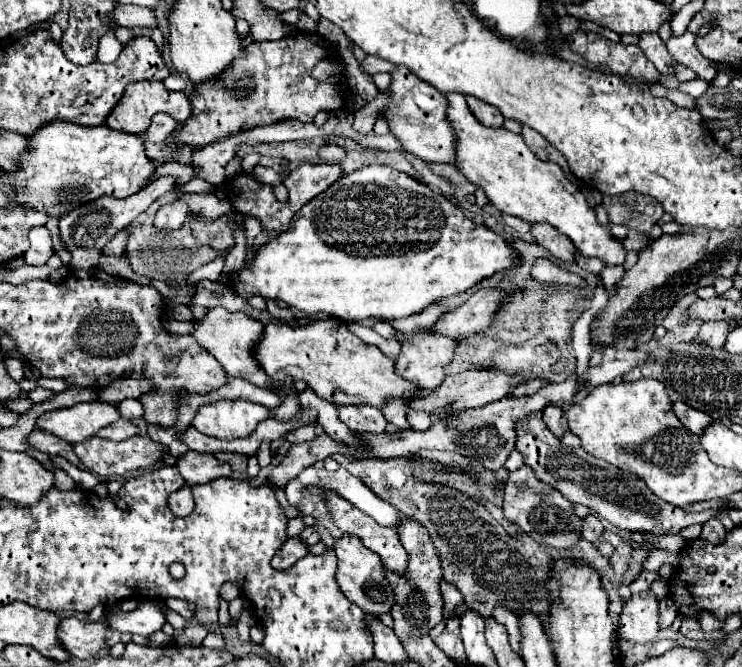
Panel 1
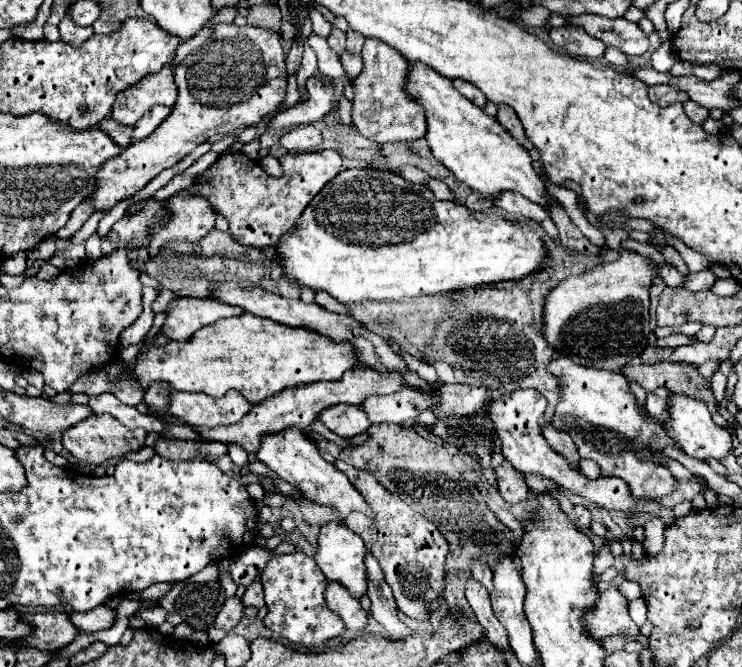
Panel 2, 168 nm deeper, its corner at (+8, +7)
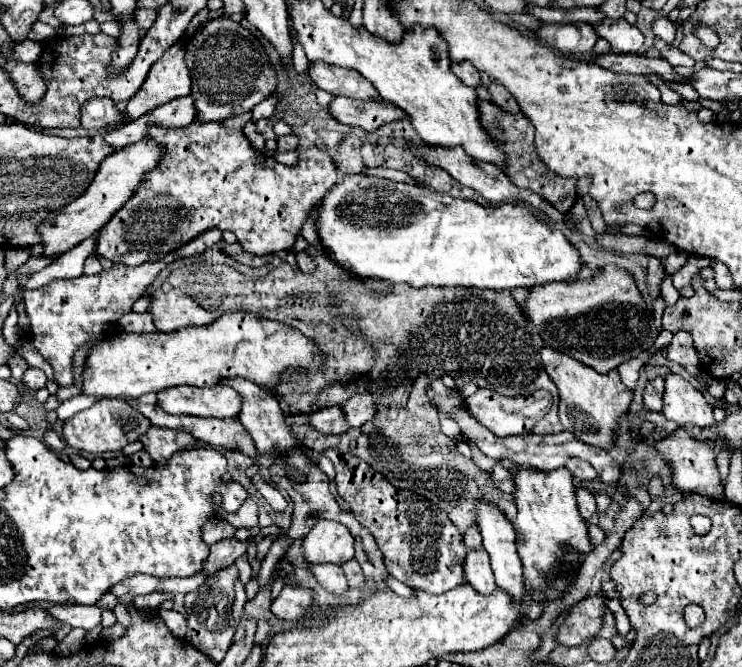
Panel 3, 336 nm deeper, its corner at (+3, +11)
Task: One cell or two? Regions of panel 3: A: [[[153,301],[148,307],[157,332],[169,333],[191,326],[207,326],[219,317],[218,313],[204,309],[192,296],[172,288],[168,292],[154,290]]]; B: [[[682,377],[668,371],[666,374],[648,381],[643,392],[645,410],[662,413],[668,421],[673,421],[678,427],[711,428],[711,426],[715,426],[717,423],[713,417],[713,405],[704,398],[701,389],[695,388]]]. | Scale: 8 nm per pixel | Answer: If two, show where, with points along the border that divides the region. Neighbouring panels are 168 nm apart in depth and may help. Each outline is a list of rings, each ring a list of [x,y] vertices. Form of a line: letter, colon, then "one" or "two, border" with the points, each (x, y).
A: one
B: two, border (664, 375), (662, 394), (662, 412)

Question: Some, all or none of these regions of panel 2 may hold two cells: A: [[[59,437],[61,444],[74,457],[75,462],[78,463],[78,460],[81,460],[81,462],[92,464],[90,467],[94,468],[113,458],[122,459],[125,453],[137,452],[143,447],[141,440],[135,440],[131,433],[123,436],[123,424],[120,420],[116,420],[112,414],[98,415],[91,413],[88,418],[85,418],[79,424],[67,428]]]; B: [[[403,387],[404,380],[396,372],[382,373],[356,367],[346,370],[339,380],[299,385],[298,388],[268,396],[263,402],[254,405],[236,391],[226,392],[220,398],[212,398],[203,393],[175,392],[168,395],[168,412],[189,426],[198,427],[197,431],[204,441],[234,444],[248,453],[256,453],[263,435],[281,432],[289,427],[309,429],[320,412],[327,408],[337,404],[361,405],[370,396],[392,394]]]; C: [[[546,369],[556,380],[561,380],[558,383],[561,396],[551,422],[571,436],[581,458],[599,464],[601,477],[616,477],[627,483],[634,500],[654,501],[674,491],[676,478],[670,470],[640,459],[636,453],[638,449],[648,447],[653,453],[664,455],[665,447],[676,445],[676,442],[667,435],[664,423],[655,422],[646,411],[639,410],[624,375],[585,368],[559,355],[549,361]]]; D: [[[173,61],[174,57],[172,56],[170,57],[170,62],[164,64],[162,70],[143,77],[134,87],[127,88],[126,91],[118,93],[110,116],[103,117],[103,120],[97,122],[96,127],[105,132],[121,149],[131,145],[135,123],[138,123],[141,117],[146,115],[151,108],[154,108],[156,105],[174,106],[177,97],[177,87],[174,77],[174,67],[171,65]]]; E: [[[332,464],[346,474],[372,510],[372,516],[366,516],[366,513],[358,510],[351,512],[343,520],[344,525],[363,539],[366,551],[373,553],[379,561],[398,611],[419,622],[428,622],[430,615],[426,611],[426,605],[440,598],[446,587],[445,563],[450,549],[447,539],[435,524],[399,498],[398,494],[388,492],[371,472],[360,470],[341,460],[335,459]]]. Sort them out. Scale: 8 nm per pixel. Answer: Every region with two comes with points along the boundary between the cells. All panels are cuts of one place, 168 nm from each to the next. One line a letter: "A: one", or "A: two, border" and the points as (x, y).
A: one
B: two, border (252, 405), (235, 423), (221, 424), (215, 427), (198, 427)
C: one
D: two, border (110, 114), (119, 123), (133, 127)
E: one

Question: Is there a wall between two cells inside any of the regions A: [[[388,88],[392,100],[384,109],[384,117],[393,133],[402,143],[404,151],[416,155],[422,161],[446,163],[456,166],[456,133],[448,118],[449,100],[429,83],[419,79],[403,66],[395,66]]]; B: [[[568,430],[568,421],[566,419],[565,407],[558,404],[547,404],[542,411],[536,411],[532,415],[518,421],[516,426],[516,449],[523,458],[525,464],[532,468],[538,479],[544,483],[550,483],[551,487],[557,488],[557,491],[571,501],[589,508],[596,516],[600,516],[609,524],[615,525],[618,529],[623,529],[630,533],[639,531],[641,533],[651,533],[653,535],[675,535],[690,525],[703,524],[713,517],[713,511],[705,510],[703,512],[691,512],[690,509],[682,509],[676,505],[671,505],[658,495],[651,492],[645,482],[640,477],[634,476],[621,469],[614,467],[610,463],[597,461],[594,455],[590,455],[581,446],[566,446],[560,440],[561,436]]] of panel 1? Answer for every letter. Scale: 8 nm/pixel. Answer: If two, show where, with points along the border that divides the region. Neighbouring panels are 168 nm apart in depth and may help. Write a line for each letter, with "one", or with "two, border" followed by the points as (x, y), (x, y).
A: one
B: two, border (542, 411), (542, 420), (559, 438)

